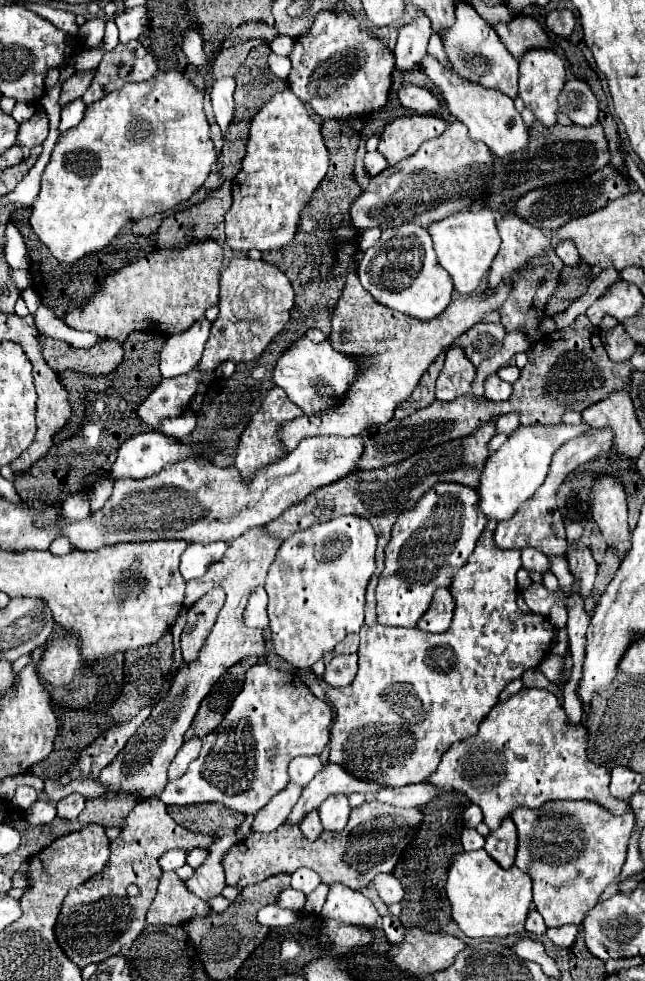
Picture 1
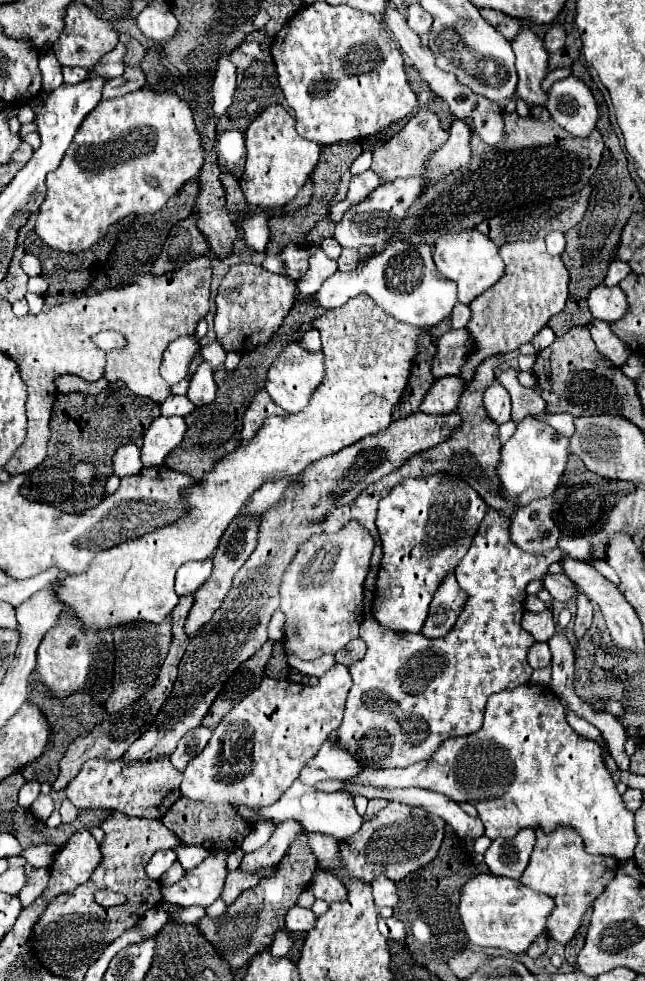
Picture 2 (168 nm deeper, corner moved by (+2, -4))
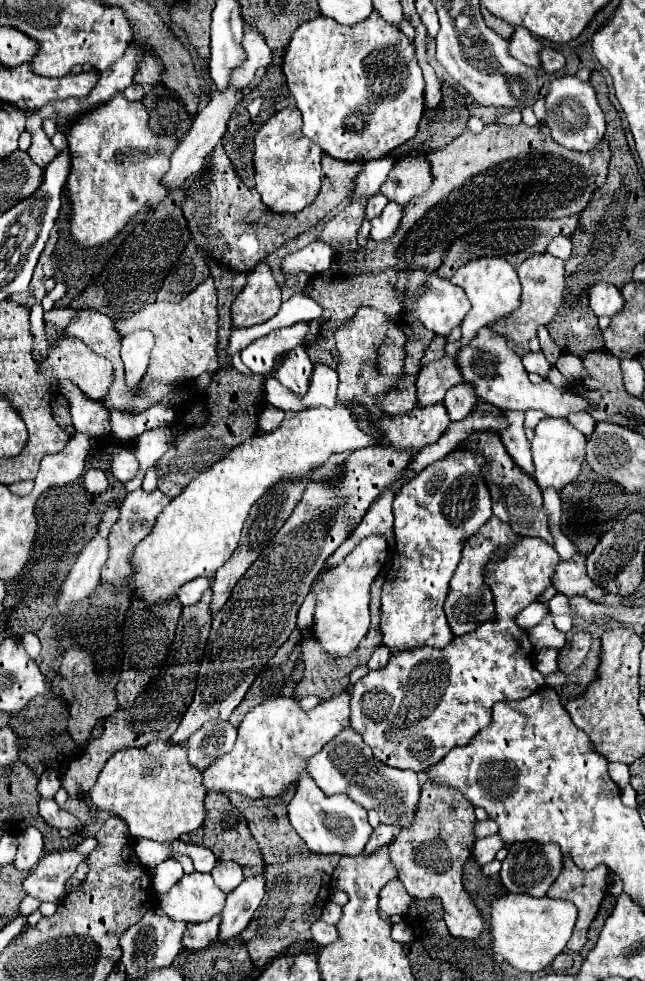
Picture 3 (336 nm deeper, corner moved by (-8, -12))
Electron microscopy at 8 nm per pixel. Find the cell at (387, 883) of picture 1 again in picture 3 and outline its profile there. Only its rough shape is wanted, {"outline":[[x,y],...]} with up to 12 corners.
{"outline":[[400,880],[380,892],[380,910],[388,916],[406,914],[412,898]]}

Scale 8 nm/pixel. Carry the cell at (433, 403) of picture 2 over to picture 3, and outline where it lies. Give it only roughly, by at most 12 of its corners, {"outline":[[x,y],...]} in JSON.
{"outline":[[444,404],[384,414],[394,448],[420,450],[450,426]]}

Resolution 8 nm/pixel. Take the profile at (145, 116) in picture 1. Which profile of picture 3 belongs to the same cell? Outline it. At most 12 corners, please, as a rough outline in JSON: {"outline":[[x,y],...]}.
{"outline":[[120,92],[70,128],[70,242],[172,194],[178,138]]}

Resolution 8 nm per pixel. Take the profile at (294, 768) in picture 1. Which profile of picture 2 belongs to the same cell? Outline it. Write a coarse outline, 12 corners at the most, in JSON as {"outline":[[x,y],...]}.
{"outline":[[326,740],[300,772],[304,784],[350,780],[362,770],[340,742]]}

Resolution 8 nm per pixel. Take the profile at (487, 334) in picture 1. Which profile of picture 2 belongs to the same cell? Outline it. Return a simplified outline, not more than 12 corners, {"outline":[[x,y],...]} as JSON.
{"outline":[[466,330],[438,338],[434,380],[458,376],[472,344]]}

